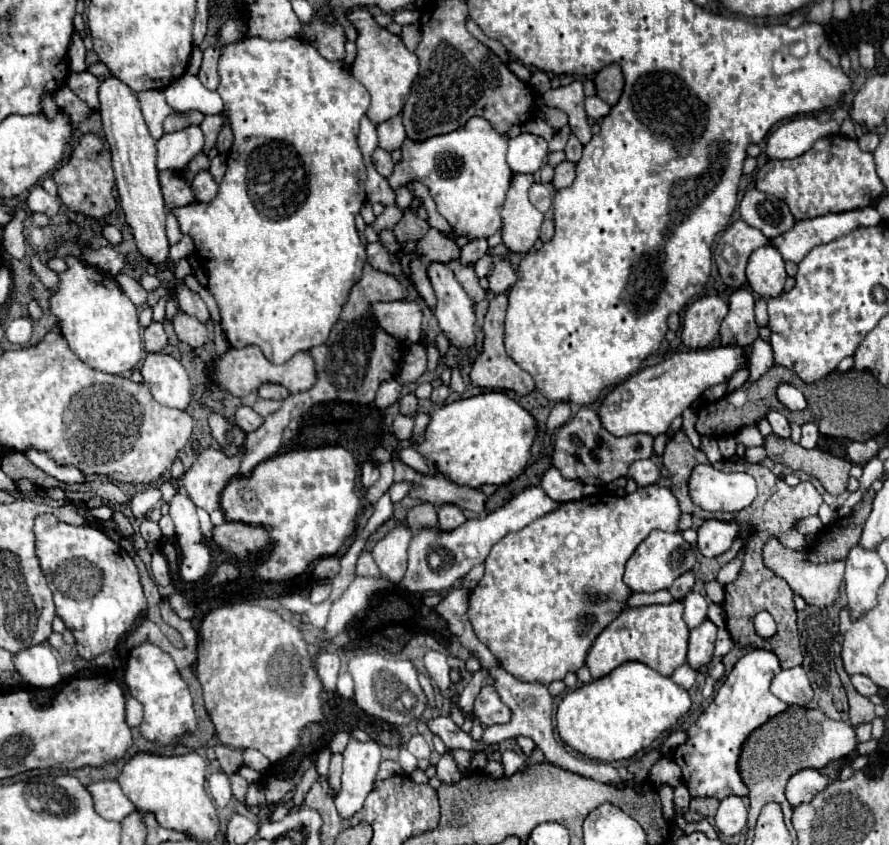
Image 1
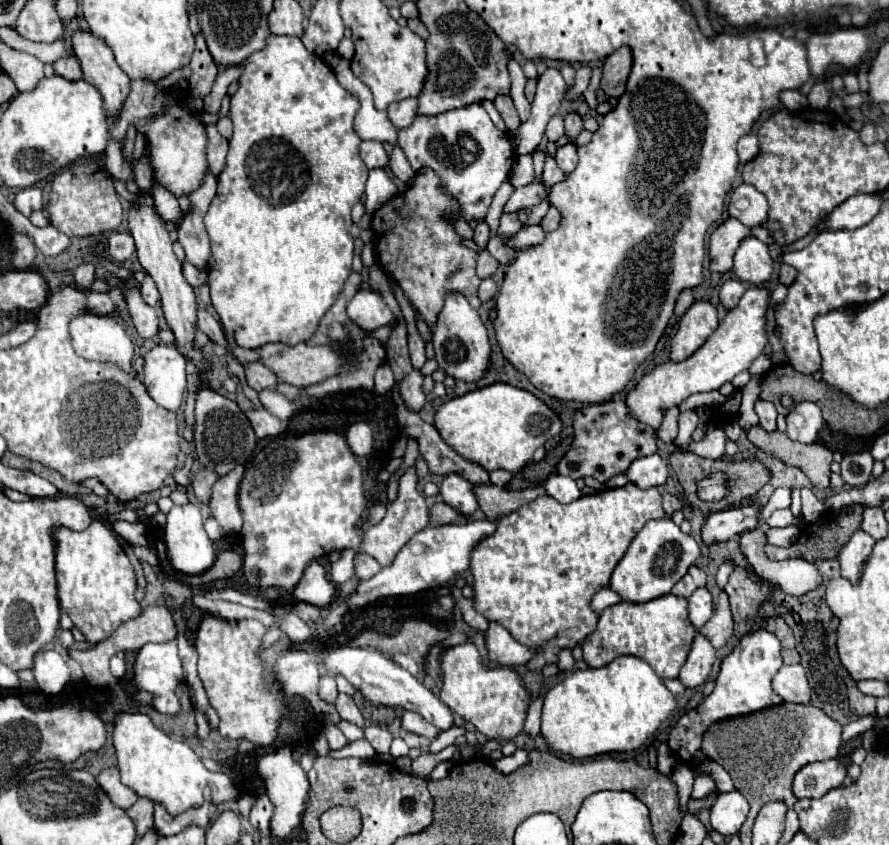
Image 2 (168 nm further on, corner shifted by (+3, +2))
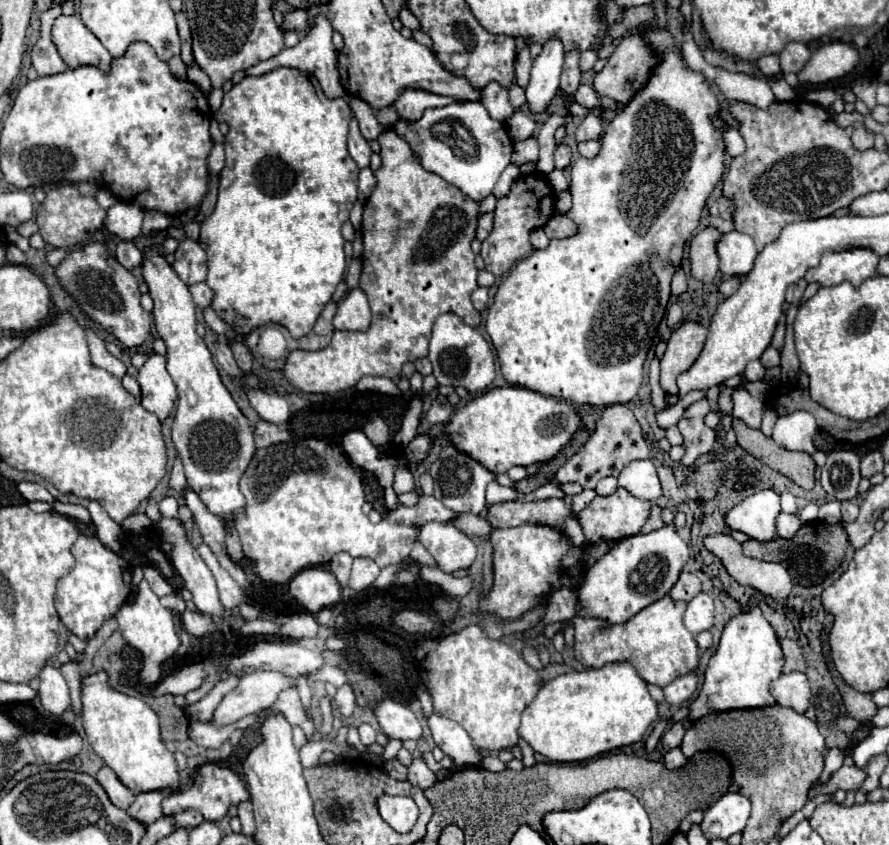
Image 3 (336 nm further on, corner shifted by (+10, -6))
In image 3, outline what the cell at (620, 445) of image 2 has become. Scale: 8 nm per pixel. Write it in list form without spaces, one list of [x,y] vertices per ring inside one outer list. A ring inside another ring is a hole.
[[[614,404],[604,410],[602,418],[596,424],[594,434],[588,438],[588,442],[582,446],[582,450],[578,454],[574,454],[558,470],[556,480],[558,482],[578,482],[582,488],[596,488],[598,480],[602,480],[606,476],[618,476],[626,464],[648,458],[648,454],[650,454],[650,448],[642,436],[642,428],[640,428],[638,420],[634,418],[632,410],[622,404]]]

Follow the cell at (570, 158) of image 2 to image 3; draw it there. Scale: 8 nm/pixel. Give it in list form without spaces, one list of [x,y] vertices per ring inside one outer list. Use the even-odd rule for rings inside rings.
[[[560,144],[554,152],[554,162],[556,162],[556,168],[564,170],[568,164],[570,164],[570,158],[572,158],[572,150],[568,144]]]

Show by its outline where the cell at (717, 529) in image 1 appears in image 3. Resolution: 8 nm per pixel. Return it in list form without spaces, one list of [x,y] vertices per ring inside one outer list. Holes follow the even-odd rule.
[[[758,490],[744,498],[726,514],[726,524],[754,540],[772,540],[778,536],[776,518],[780,514],[780,494],[774,490]]]

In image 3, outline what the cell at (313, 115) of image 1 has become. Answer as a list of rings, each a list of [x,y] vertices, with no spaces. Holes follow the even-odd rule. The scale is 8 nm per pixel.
[[[278,68],[264,76],[246,76],[240,84],[236,84],[230,92],[224,94],[224,102],[222,102],[220,110],[216,110],[214,118],[218,122],[226,122],[230,126],[230,132],[226,134],[226,142],[224,142],[226,164],[220,172],[220,188],[218,188],[216,208],[202,222],[200,238],[202,238],[204,250],[208,252],[206,284],[214,290],[212,308],[216,310],[216,314],[222,320],[236,326],[236,330],[240,334],[248,334],[252,328],[262,326],[262,324],[280,324],[280,326],[288,328],[294,338],[306,336],[312,330],[322,308],[330,302],[338,282],[342,280],[342,274],[346,268],[346,258],[344,258],[344,238],[340,234],[340,228],[348,220],[348,214],[356,202],[356,182],[358,182],[358,170],[360,170],[346,150],[350,116],[352,116],[352,110],[346,104],[346,100],[326,98],[318,80],[312,74],[296,70],[296,68]]]

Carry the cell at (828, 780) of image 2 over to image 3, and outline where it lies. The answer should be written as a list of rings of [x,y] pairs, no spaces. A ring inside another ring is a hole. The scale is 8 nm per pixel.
[[[842,766],[838,772],[834,772],[834,776],[830,778],[828,784],[814,786],[814,790],[810,792],[808,798],[814,798],[818,794],[834,794],[838,788],[842,788],[842,790],[858,790],[864,780],[866,780],[866,770],[856,768],[856,766]]]

